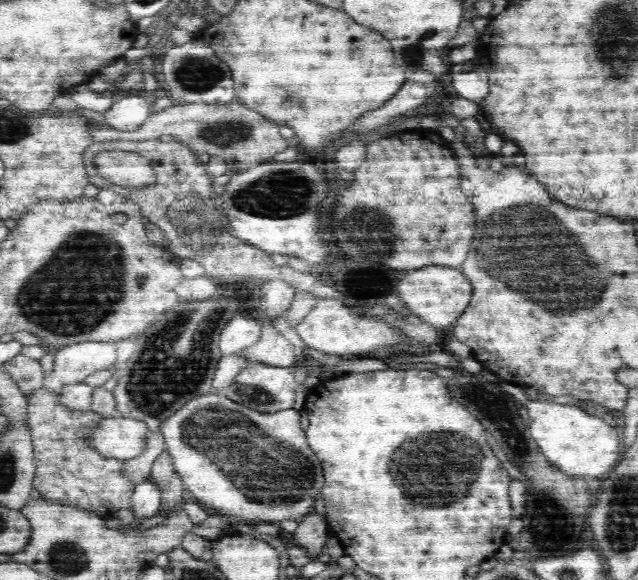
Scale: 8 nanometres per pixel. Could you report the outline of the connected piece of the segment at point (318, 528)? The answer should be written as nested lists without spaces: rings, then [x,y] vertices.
[[[312,511],[300,520],[296,531],[291,534],[292,541],[297,547],[306,549],[312,557],[316,557],[325,547],[328,534],[326,520],[323,520],[316,511]]]

